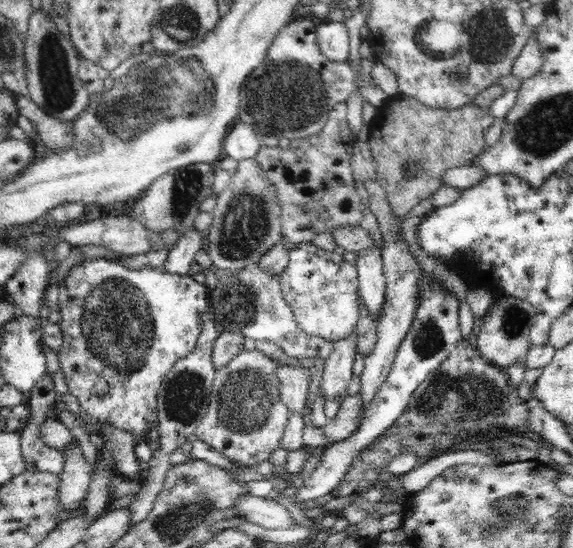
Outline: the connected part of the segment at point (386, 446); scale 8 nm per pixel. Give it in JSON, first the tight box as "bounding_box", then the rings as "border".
{"bounding_box":[330,338,532,497],"border":[[[460,338],[444,363],[432,370],[415,390],[396,423],[388,427],[372,445],[356,455],[344,479],[330,493],[342,497],[358,492],[365,483],[366,471],[386,470],[398,453],[409,451],[425,460],[436,453],[444,453],[450,447],[456,447],[456,443],[490,427],[506,429],[508,425],[512,433],[520,435],[532,431],[528,404],[526,401],[522,402],[518,390],[518,387],[508,380],[504,368],[482,360],[482,356],[476,354],[472,340]]]}

